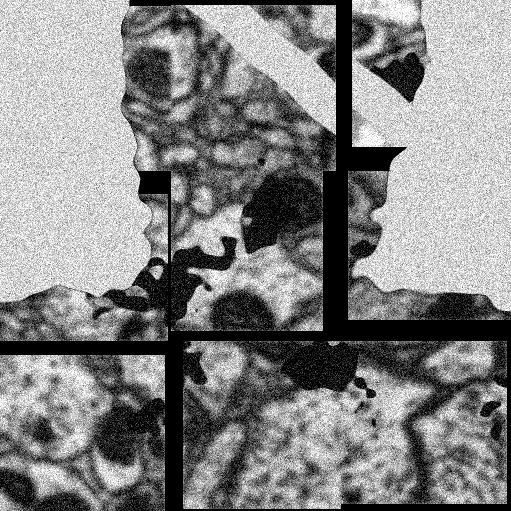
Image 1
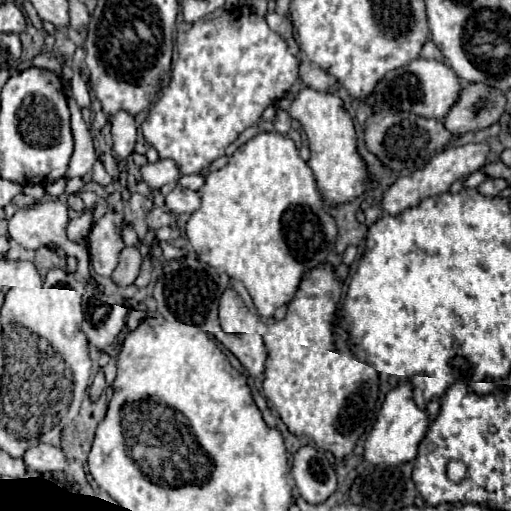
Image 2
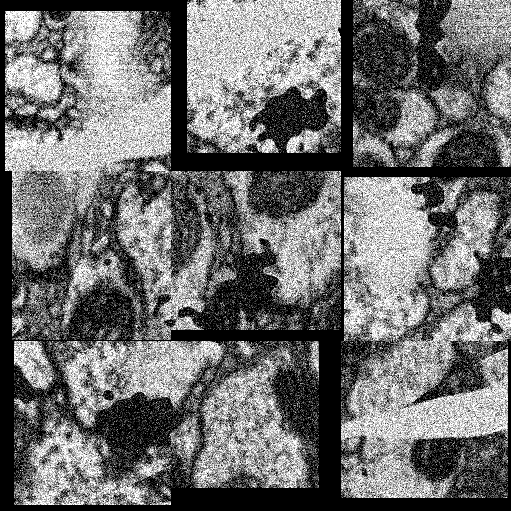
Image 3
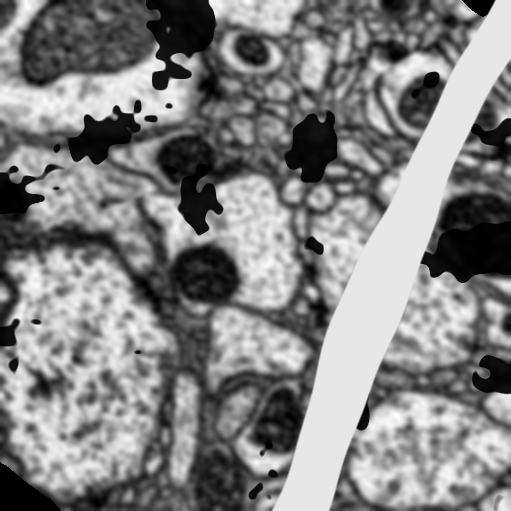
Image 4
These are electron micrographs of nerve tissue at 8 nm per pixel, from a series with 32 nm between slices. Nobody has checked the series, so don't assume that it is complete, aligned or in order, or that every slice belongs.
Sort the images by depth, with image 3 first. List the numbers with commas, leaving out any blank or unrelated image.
3, 2, 1, 4

